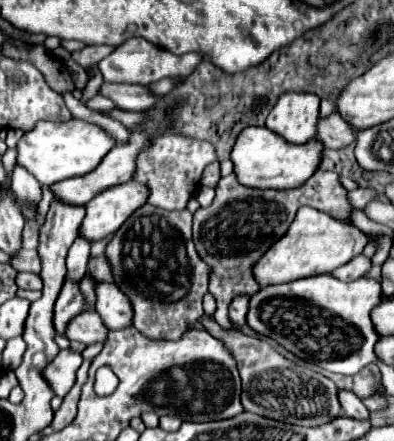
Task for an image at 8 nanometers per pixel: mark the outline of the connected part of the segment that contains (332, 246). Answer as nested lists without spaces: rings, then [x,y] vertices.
[[[300,207],[294,223],[282,239],[278,239],[256,263],[254,277],[262,287],[294,281],[300,277],[312,277],[318,273],[332,273],[340,265],[348,263],[356,255],[362,255],[370,237],[350,223],[342,223],[318,209]]]

